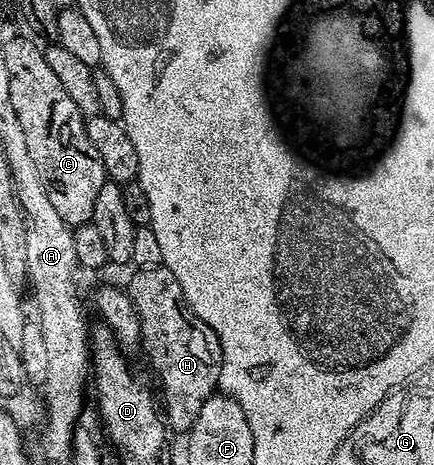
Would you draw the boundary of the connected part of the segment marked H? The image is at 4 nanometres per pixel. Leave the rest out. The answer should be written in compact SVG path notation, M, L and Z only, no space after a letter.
M165 266L137 269L138 273L125 285L132 306L138 315L142 335L140 348L146 351L146 360L162 383L164 420L171 429L181 434L189 433L200 406L215 395L218 388L220 353L216 334L186 304L184 290L176 282L176 274Z

